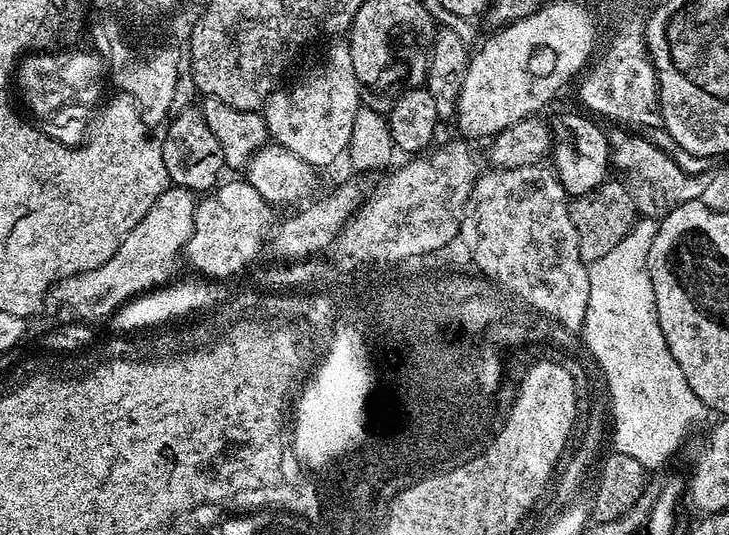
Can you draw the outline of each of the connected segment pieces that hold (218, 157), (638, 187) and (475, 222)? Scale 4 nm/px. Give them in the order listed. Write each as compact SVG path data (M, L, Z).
M199 107L186 108L171 117L163 129L160 145L162 162L166 162L166 174L175 187L188 188L194 194L204 194L221 183L220 171L226 168L222 146L218 138L214 138L210 126L206 126L206 118L200 113Z
M631 131L612 132L610 147L612 149L611 163L620 160L616 168L628 160L628 164L620 170L628 168L628 173L622 176L622 182L630 190L630 198L634 198L637 213L644 218L662 218L670 210L682 206L691 200L699 200L710 183L710 175L705 172L687 172L672 156L667 156L656 144L651 144L644 136L631 136Z
M540 164L491 171L485 171L477 178L470 198L464 204L466 252L492 276L499 276L509 288L515 288L532 304L539 305L553 317L563 320L565 326L576 330L584 325L583 315L590 302L590 278L588 265L578 250L578 230L574 230L570 197L560 185L560 177L551 167Z

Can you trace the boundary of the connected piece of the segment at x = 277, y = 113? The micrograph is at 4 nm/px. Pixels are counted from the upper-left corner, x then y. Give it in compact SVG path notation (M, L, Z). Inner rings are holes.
M344 42L329 43L332 45L324 61L293 88L281 87L271 92L262 109L269 137L317 170L323 170L347 153L350 130L354 130L354 118L362 106L362 89L354 74L352 49L347 43L340 43Z

